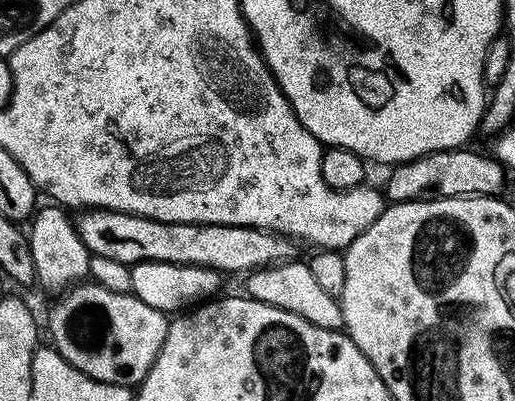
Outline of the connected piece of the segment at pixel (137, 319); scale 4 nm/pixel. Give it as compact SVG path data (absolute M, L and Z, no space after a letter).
M90 281L64 290L56 299L59 300L52 305L51 312L47 315L47 331L51 334L50 346L55 347L57 353L65 357L65 361L81 369L83 375L102 383L138 385L143 382L165 341L169 319L164 312L153 309L153 305L145 305L145 301L136 295L109 293L109 289L98 287Z

